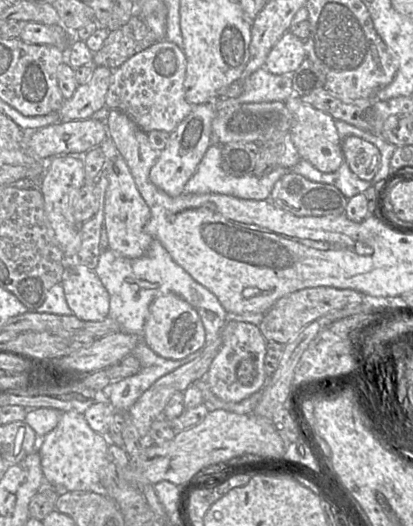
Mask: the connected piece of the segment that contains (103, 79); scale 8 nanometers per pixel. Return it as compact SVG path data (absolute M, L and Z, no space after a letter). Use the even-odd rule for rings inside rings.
M95 66L88 81L78 85L73 96L64 100L58 110L61 121L85 120L105 106L105 96L113 70Z

